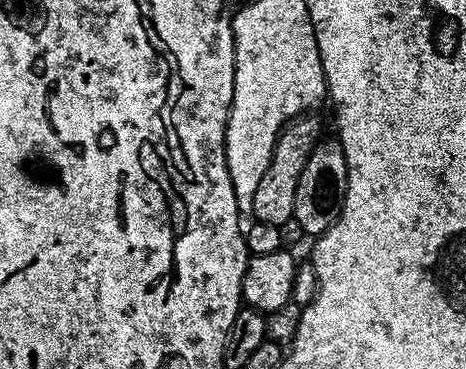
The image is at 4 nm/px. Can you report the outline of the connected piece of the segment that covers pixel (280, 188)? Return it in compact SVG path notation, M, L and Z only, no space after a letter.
M300 115L294 118L280 132L273 151L273 159L269 163L269 171L265 171L253 198L251 217L254 220L279 226L294 218L297 179L301 179L301 171L305 171L305 163L309 159L313 147L324 136L322 123L311 116L315 115Z

